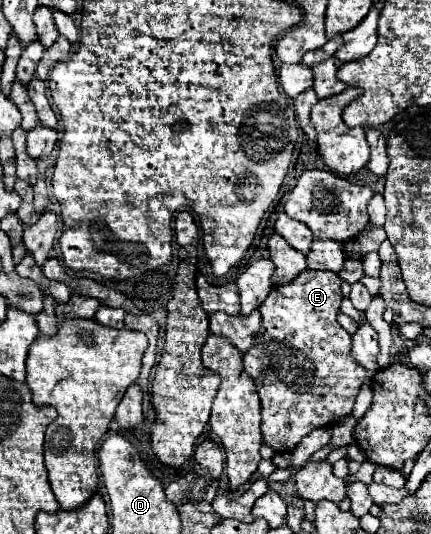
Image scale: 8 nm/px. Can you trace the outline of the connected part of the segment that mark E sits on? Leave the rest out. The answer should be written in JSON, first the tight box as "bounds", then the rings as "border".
{"bounds":[243,270,365,452],"border":[[[303,270],[293,282],[275,286],[261,304],[261,330],[255,334],[253,346],[243,354],[243,368],[255,380],[261,398],[261,432],[263,444],[275,452],[293,452],[297,444],[315,428],[331,426],[339,418],[349,416],[365,370],[351,356],[351,336],[337,322],[341,306],[341,278],[327,270]]]}

